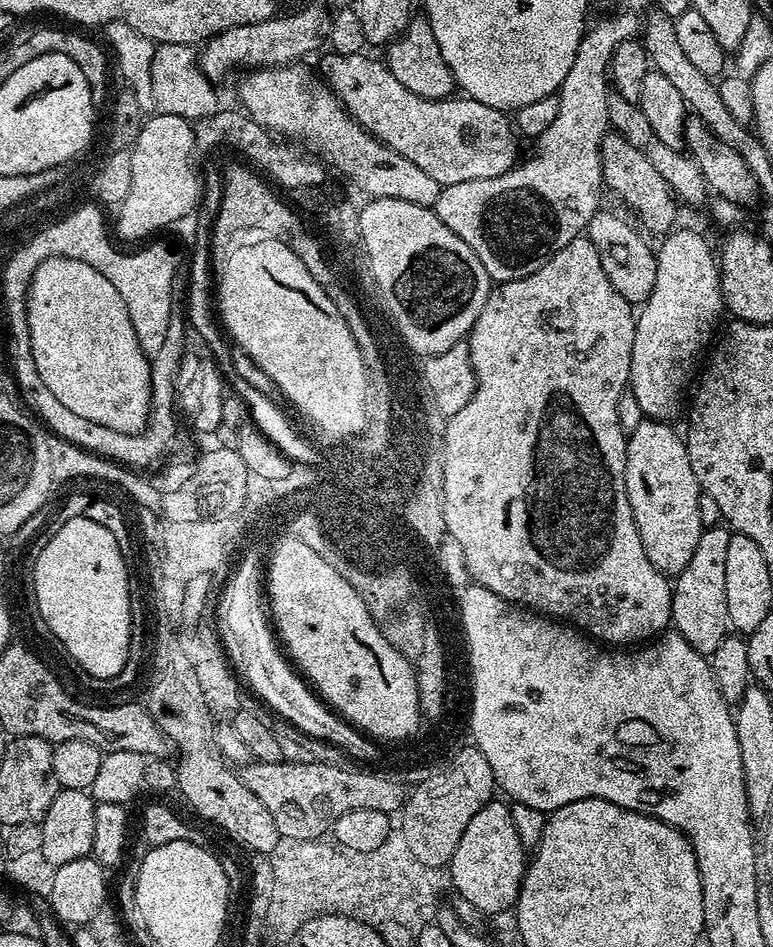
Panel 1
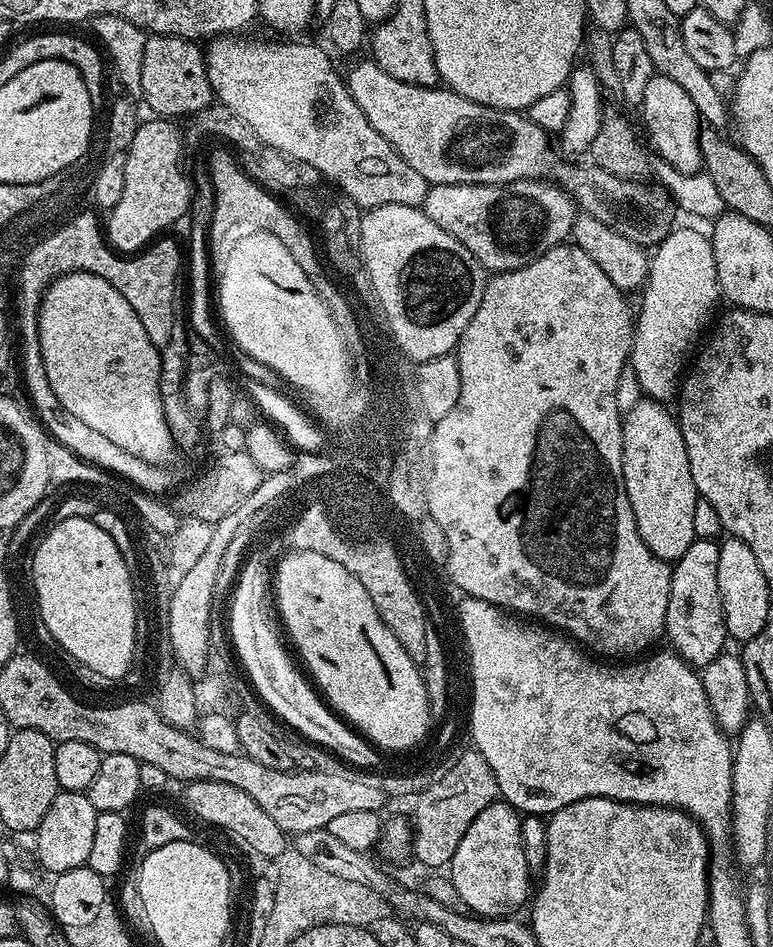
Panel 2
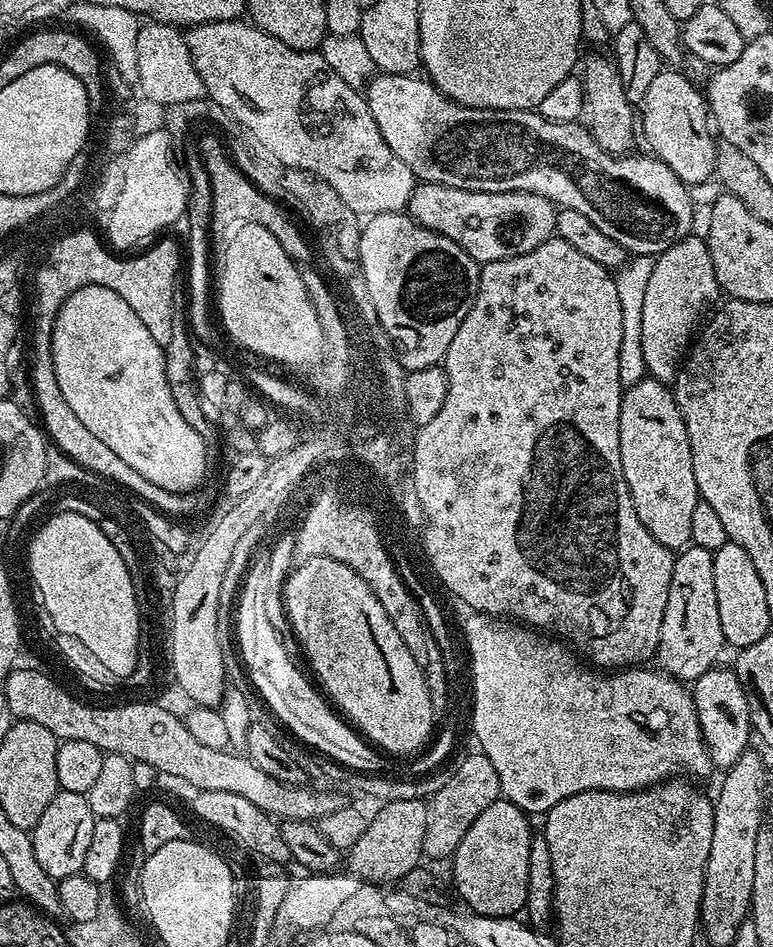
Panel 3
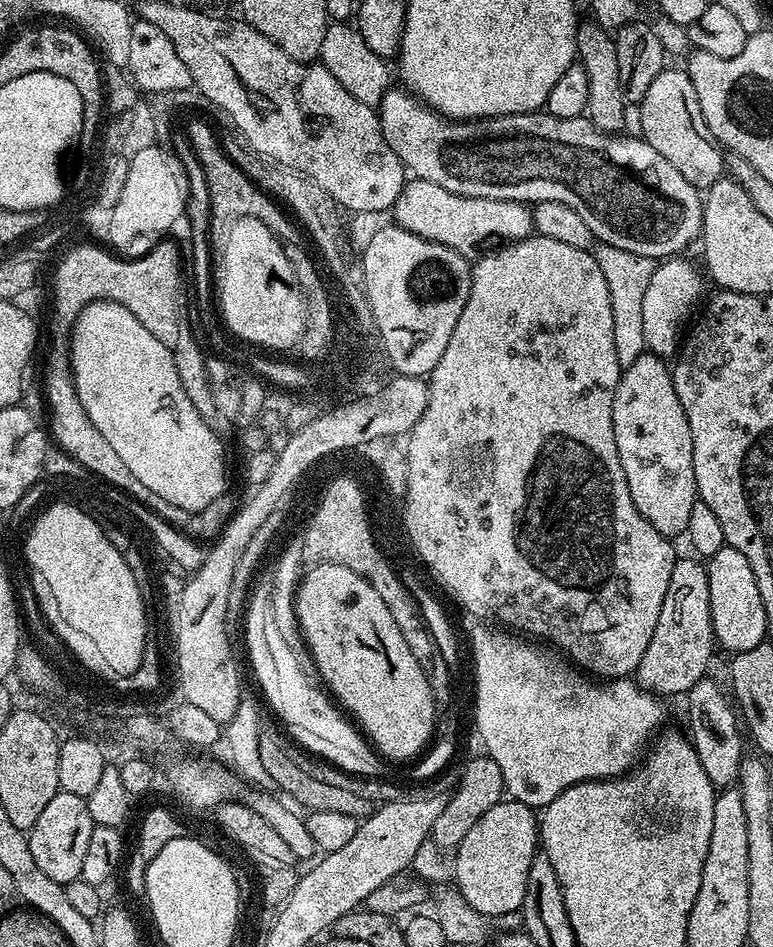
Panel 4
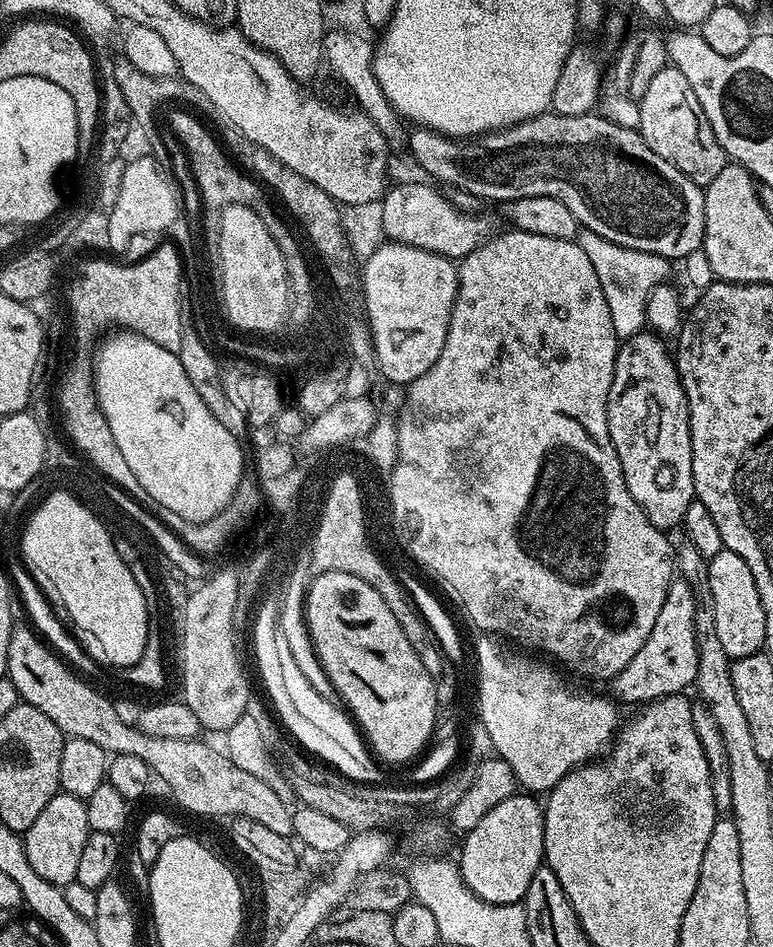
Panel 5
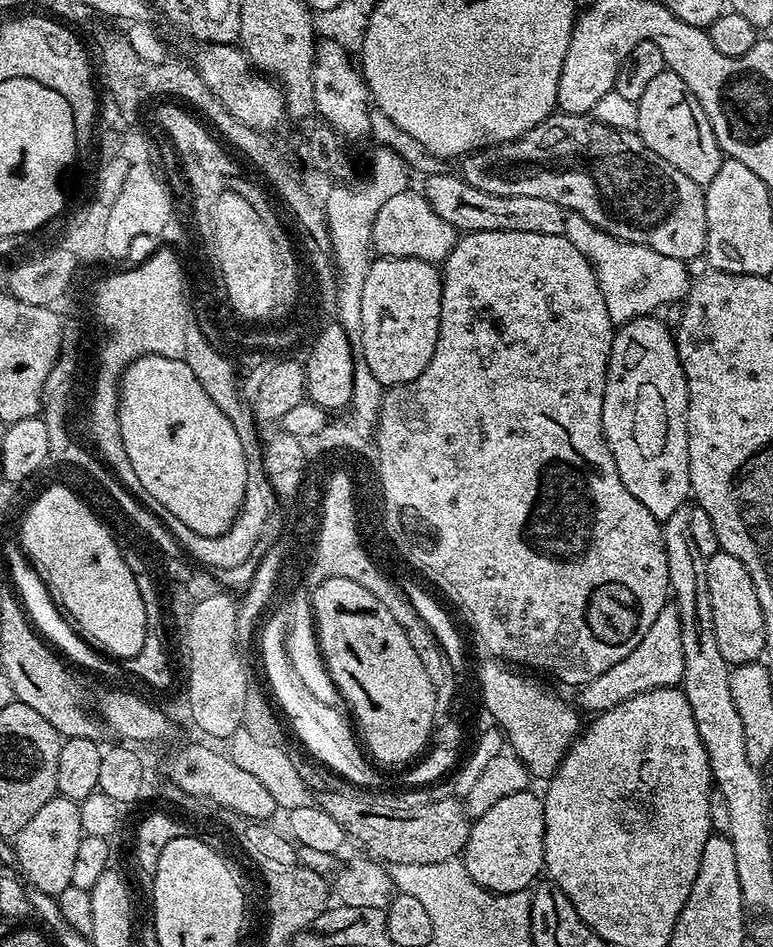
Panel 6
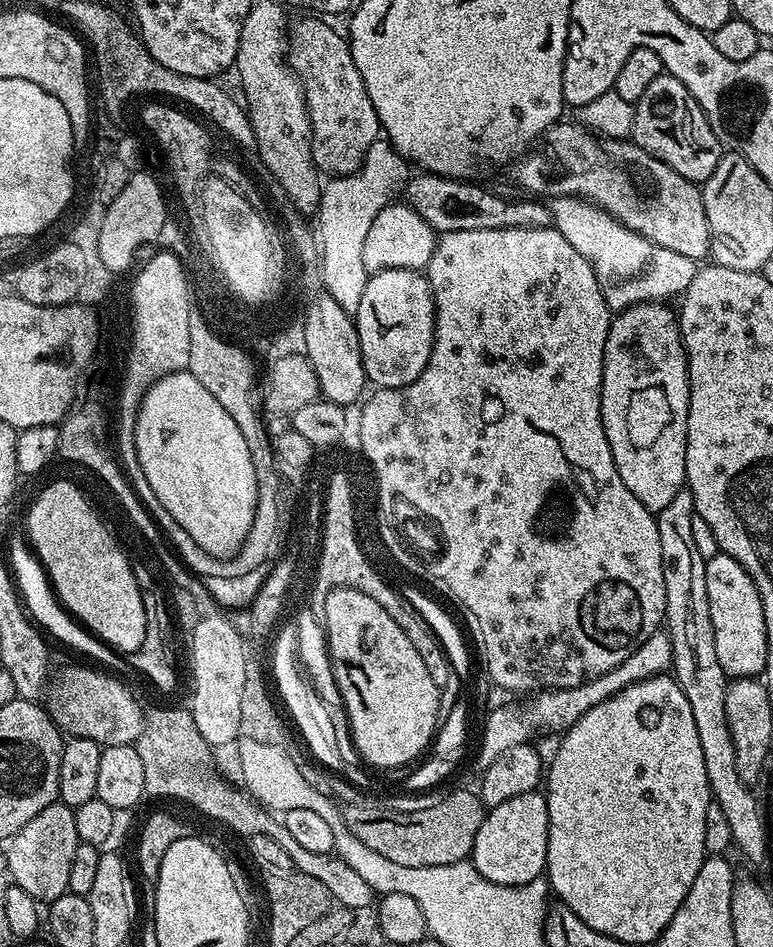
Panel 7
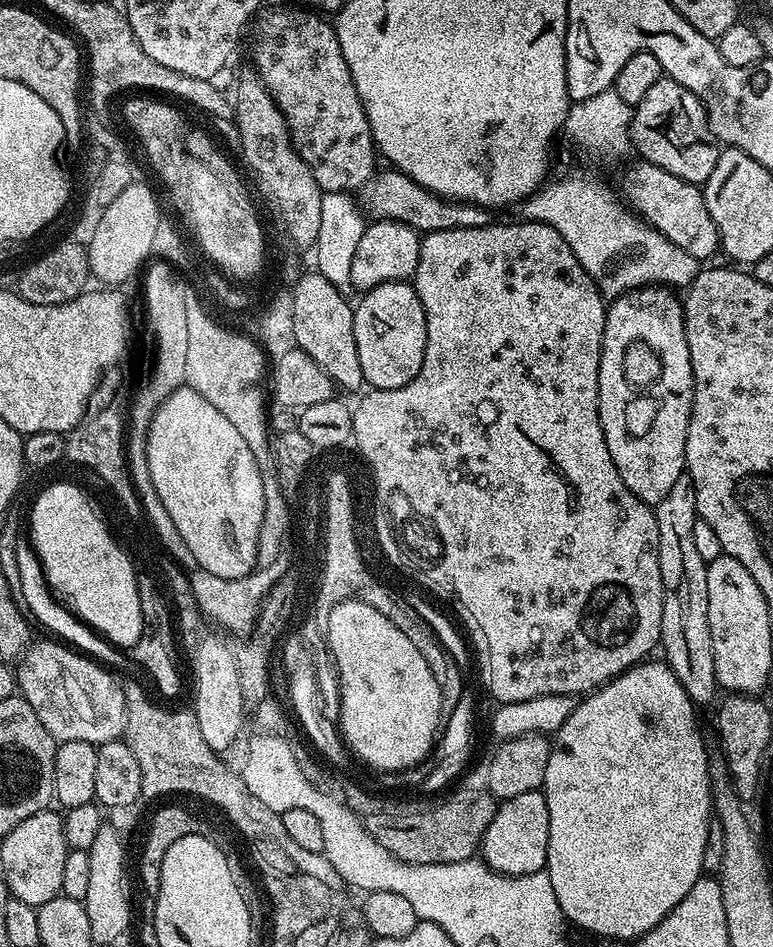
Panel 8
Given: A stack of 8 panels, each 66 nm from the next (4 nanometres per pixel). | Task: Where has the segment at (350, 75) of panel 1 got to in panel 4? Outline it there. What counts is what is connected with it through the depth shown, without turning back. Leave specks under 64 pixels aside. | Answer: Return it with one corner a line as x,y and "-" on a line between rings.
400,86
389,87
379,104
378,115
382,134
405,169
415,179
435,182
442,190
470,198
517,200
529,206
538,202
562,202
562,206
570,206
570,210
582,217
599,243
649,256
655,261
681,255
683,248
690,247
695,240
697,243
701,235
704,206
698,189
686,182
639,135
603,132
593,126
587,115
554,118
546,110
537,110
513,116
488,116
484,120
450,120

